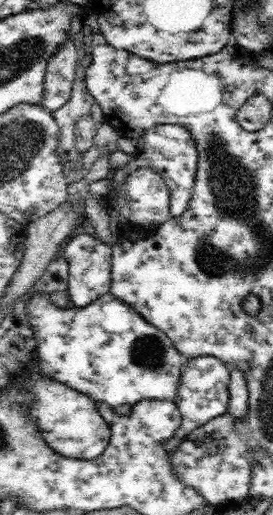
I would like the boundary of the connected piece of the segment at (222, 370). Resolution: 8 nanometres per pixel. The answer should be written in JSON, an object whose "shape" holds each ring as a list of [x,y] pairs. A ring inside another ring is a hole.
{"shape":[[[204,355],[185,360],[178,391],[173,399],[181,412],[181,426],[173,436],[183,438],[207,421],[218,416],[227,415],[230,380],[231,371],[217,357]]]}

